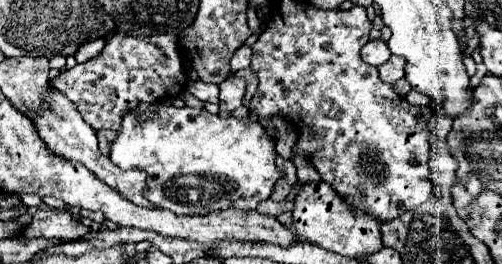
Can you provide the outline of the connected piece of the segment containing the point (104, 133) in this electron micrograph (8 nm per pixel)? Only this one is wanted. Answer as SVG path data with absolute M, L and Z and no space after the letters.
M95 130L95 134L99 136L101 154L107 154L109 152L109 142L115 138L115 132L111 132L111 130Z

